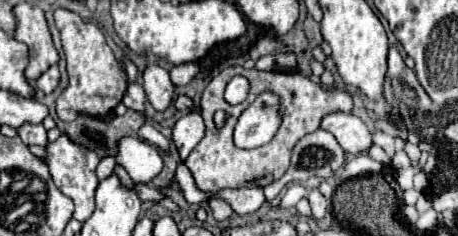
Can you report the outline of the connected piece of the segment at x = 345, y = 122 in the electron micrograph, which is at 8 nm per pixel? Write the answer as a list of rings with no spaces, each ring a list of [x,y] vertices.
[[[333,112],[323,118],[320,125],[329,131],[347,154],[361,154],[371,148],[371,132],[361,118],[345,112]]]

